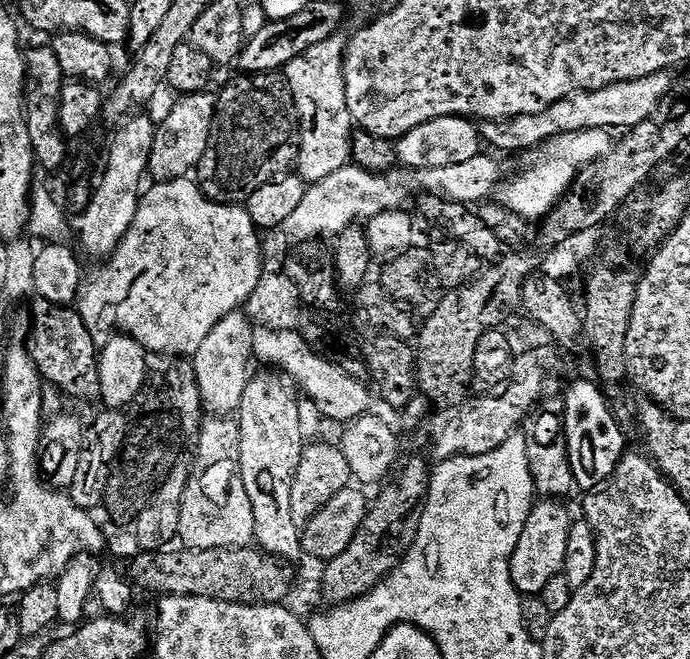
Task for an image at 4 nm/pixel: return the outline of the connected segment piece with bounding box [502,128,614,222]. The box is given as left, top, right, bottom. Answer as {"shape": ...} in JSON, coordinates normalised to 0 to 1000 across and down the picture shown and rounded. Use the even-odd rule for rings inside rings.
{"shape":[[[854,194],[849,200],[820,200],[816,206],[806,208],[793,220],[794,232],[772,255],[762,256],[755,267],[748,267],[729,281],[730,314],[751,325],[761,337],[783,337],[796,329],[807,311],[825,296],[823,284],[833,276],[841,255],[855,253],[862,243],[874,244],[886,229],[890,212],[881,206],[886,205],[880,199]]]}

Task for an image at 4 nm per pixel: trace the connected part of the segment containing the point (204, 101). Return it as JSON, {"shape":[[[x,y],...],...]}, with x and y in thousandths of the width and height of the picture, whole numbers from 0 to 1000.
{"shape":[[[306,138],[280,140],[268,144],[249,164],[249,171],[226,196],[223,222],[220,223],[220,238],[214,241],[214,261],[219,272],[226,276],[242,276],[246,273],[259,273],[271,269],[272,261],[296,235],[301,231],[301,217],[310,212],[310,190],[316,182],[316,152],[312,144],[306,146]]]}

